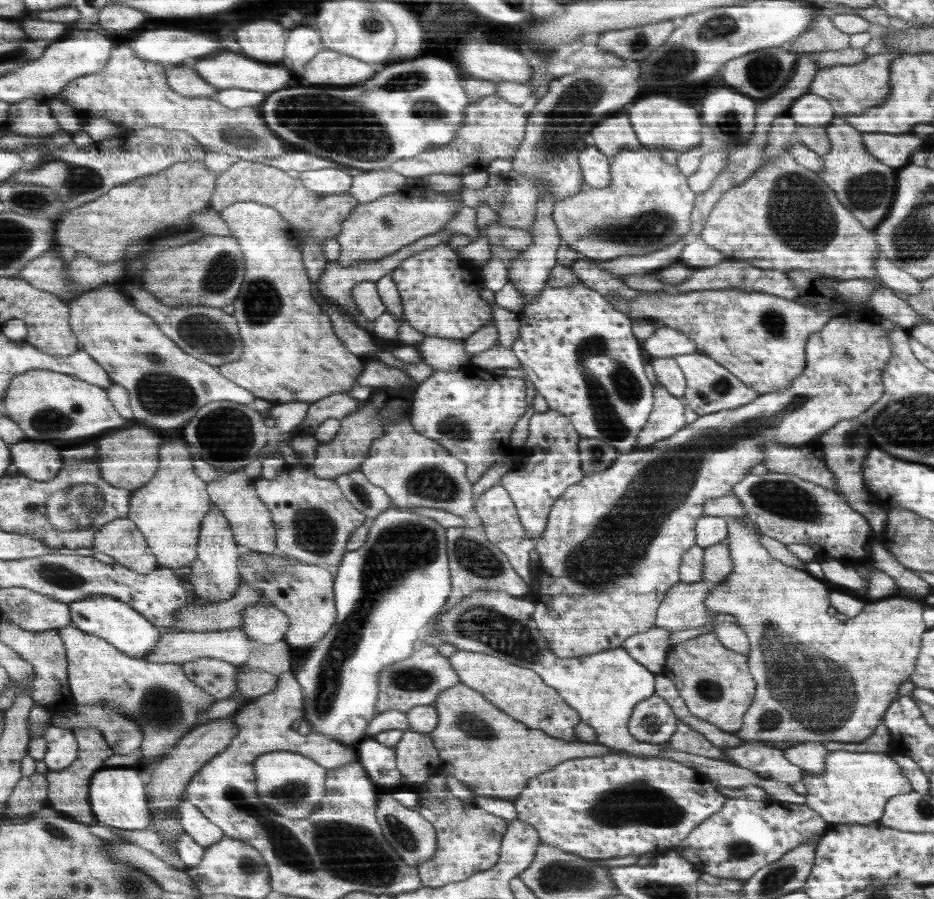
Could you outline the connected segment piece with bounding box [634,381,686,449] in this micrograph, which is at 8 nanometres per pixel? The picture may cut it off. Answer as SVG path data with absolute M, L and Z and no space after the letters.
M661 382L653 387L653 411L648 424L642 428L634 448L652 448L654 442L674 437L685 425L684 402L682 397L674 396L662 386Z

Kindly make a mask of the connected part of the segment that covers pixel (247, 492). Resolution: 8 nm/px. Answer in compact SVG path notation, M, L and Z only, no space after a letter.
M245 469L236 472L226 471L224 478L208 482L208 490L212 502L220 505L226 513L226 517L230 519L234 534L236 534L238 543L242 545L243 549L260 553L274 553L277 551L275 528L271 519L271 512L256 494L254 483L258 480L258 477L246 476Z

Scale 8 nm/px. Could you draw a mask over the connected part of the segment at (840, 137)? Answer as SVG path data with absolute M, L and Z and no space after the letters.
M834 118L825 128L830 138L830 151L821 156L824 169L818 171L820 178L832 188L837 199L857 218L862 226L874 228L888 215L889 208L893 204L894 196L897 194L897 171L890 168L874 156L870 156L862 143L862 133L844 120Z

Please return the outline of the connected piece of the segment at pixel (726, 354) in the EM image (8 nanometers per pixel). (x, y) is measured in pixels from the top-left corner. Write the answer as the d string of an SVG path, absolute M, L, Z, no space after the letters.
M737 289L676 296L641 292L641 298L632 303L604 298L634 320L662 319L667 327L688 335L700 354L716 359L760 395L786 390L806 369L805 353L810 338L824 329L832 317L844 313L840 308L830 313L816 313L796 301L774 294L746 293Z

